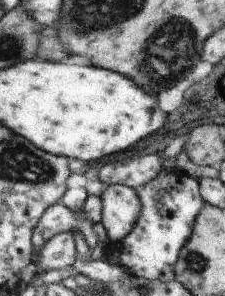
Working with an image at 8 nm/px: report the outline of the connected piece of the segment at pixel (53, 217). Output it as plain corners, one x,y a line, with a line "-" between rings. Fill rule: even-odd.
59,202
53,204
44,216
41,216
35,232
33,232
33,244
37,253
58,234
64,232
81,232
85,243
89,250
97,246
97,236
95,236
95,224
89,220
87,212
75,214
73,210
69,210
65,204

